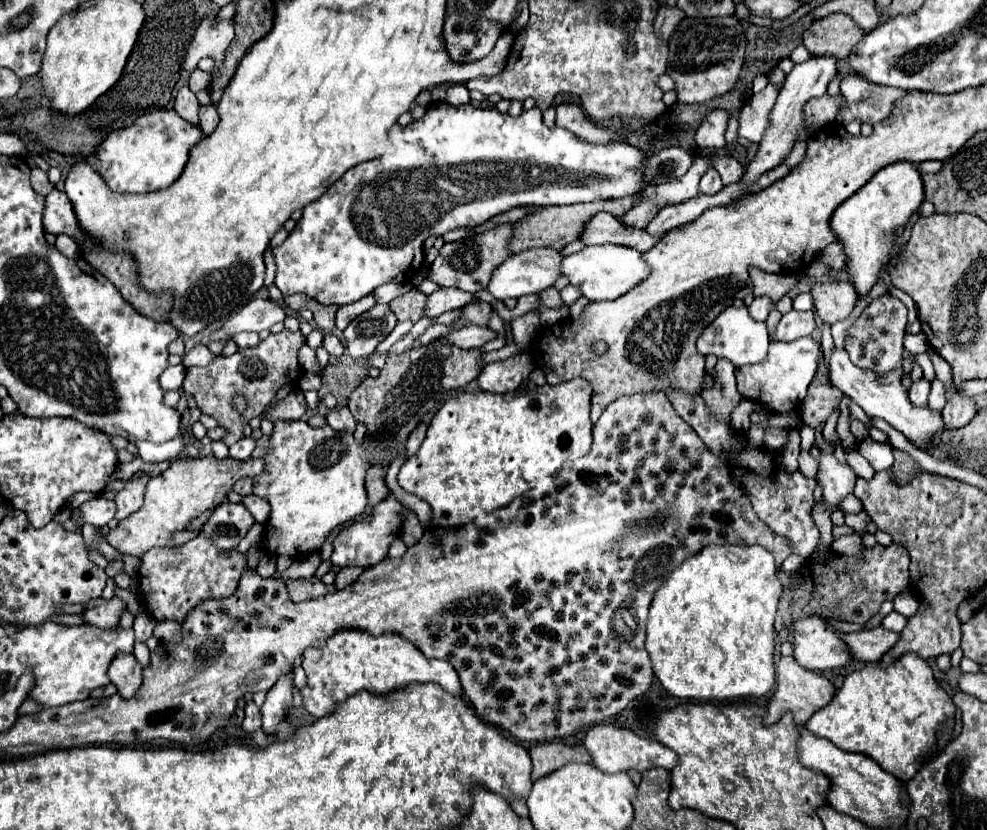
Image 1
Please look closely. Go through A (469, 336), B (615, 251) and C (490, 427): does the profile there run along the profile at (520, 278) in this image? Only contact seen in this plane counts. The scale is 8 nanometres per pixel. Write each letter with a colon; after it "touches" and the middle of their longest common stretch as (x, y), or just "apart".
A: apart
B: touches (560, 265)
C: apart

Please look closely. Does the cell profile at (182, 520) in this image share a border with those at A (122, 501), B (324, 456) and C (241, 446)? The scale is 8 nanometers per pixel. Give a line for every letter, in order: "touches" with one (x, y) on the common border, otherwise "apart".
A: touches (142, 501)
B: touches (264, 469)
C: touches (237, 459)

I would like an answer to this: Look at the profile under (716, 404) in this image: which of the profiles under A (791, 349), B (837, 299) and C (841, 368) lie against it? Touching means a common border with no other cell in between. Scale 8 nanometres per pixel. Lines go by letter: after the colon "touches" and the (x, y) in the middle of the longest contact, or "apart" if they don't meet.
A: touches (736, 383)
B: apart
C: apart

